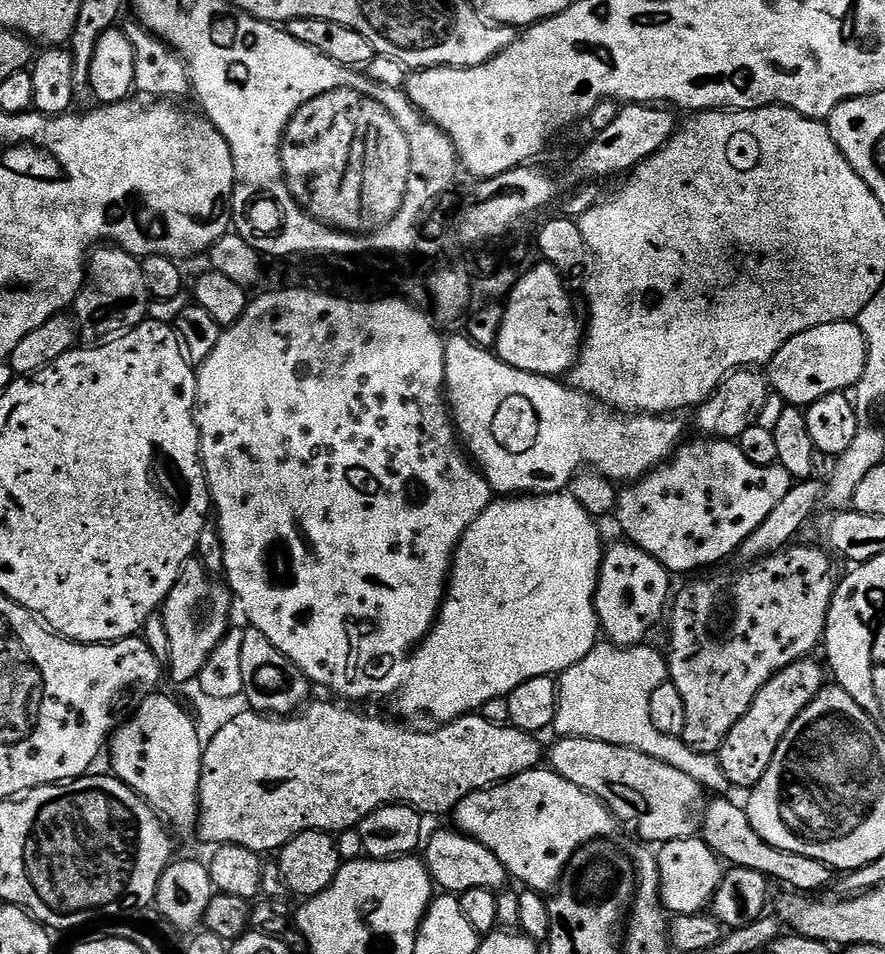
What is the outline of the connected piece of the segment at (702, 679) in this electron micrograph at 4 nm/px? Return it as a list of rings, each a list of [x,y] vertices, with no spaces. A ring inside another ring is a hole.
[[[799,544],[781,548],[762,560],[749,563],[741,572],[720,572],[717,576],[686,585],[677,596],[675,593],[667,617],[672,633],[668,636],[666,659],[670,682],[678,694],[682,694],[682,706],[686,706],[682,738],[690,750],[698,754],[719,753],[726,734],[730,734],[738,718],[750,710],[758,690],[795,660],[811,657],[812,651],[815,648],[817,651],[823,641],[834,591],[832,564],[823,547],[807,548]]]

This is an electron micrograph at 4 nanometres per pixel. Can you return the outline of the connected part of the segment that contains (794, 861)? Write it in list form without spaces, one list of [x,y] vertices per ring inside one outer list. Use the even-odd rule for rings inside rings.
[[[716,798],[713,804],[704,812],[704,832],[702,838],[712,847],[712,851],[721,861],[729,865],[754,870],[758,874],[767,876],[769,881],[785,884],[785,889],[796,894],[818,894],[822,888],[834,880],[833,869],[818,862],[814,858],[806,858],[802,854],[790,854],[786,850],[778,850],[770,846],[754,830],[748,821],[748,813],[732,801],[732,798]]]

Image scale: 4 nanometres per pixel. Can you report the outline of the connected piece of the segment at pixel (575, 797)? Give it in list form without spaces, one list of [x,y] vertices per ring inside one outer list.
[[[541,766],[539,768],[531,768],[528,772],[518,774],[514,778],[504,781],[502,784],[495,784],[492,788],[483,788],[474,794],[470,794],[466,798],[462,798],[462,802],[458,802],[458,806],[454,809],[454,817],[456,816],[455,827],[463,832],[465,836],[471,836],[473,840],[478,841],[482,846],[486,846],[486,850],[490,850],[494,854],[494,858],[498,858],[498,862],[502,862],[502,866],[507,870],[509,877],[513,881],[524,884],[525,889],[541,894],[548,894],[555,889],[560,883],[561,876],[564,875],[564,867],[572,861],[572,855],[577,852],[584,844],[590,843],[591,840],[601,838],[612,838],[618,829],[618,821],[612,812],[597,796],[590,795],[585,788],[574,786],[574,782],[566,782],[566,778],[562,778],[558,773],[553,772],[551,767]]]

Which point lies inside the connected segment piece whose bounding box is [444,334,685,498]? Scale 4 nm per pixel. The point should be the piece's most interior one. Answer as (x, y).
(529, 434)

